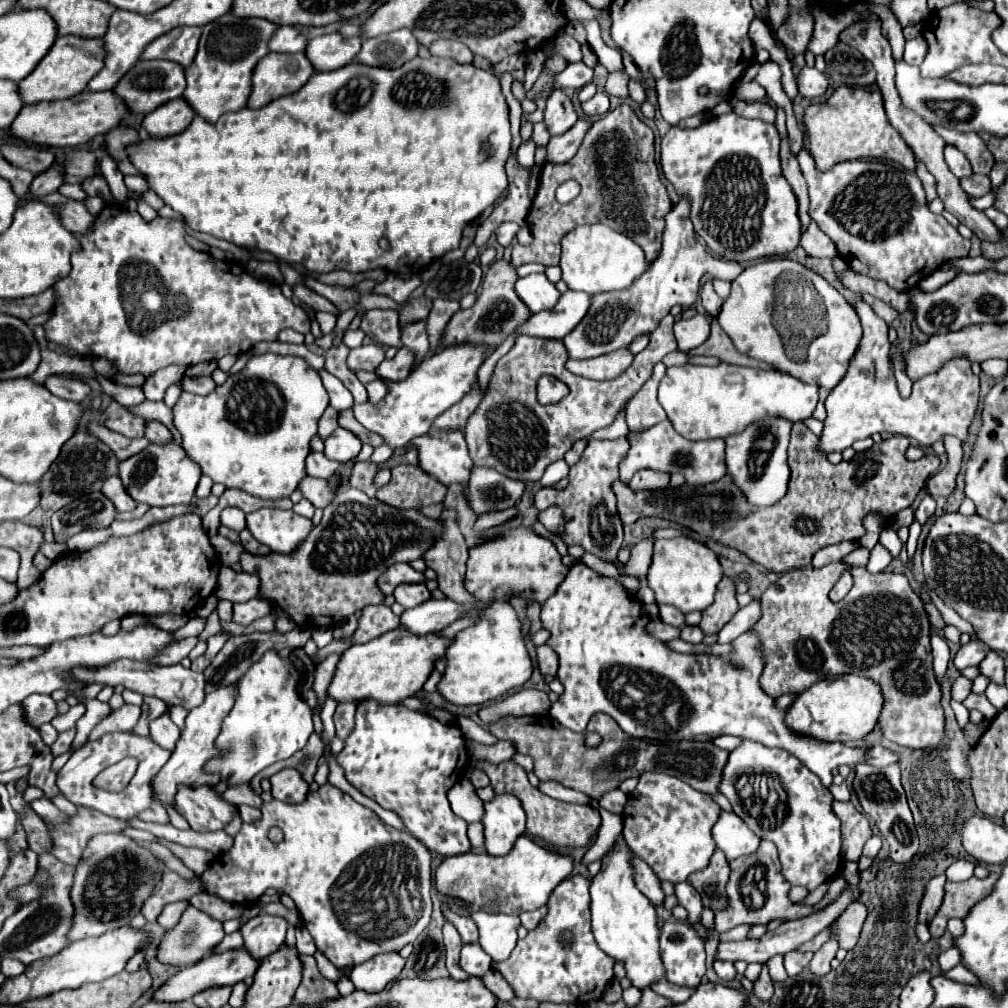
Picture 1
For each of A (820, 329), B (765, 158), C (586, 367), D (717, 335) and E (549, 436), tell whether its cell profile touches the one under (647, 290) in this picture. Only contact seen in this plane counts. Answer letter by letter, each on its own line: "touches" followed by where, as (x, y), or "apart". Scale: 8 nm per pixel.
A: touches (738, 274)
B: touches (701, 239)
C: touches (597, 356)
D: apart
E: touches (659, 323)

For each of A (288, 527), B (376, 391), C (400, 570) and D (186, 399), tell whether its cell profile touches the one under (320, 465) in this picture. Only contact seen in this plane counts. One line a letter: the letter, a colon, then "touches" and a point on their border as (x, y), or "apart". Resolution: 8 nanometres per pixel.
A: apart
B: apart
C: apart
D: touches (305, 464)

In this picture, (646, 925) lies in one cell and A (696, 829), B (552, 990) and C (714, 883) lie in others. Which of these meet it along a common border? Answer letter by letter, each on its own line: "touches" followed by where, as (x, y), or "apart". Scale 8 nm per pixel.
A: touches (628, 845)
B: touches (590, 926)
C: apart

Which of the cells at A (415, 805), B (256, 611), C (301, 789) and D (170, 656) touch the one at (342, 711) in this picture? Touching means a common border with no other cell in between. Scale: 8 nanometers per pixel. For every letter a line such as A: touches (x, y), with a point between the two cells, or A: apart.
A: touches (353, 723)
B: apart
C: apart
D: apart

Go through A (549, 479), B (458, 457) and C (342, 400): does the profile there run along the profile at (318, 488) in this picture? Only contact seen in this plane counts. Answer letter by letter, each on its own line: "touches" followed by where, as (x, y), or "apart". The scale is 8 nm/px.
A: apart
B: apart
C: apart

